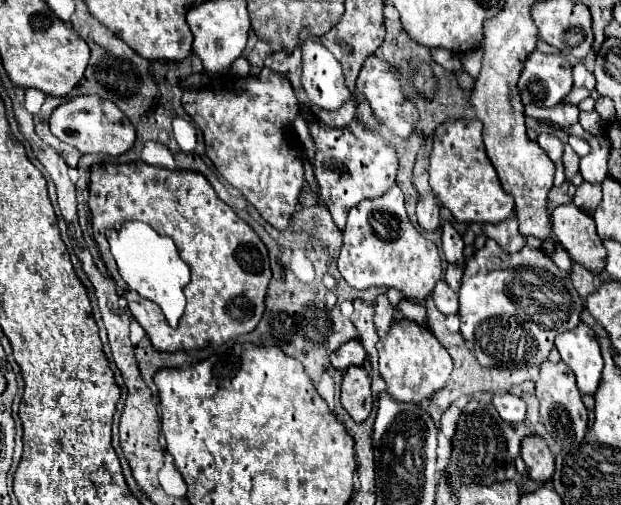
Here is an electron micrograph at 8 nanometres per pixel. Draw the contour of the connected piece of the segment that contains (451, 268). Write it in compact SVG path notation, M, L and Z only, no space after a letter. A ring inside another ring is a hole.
M448 264L446 272L444 272L444 280L446 280L446 284L448 284L454 292L458 292L458 290L460 290L464 270L466 270L466 266L454 266L454 264Z

